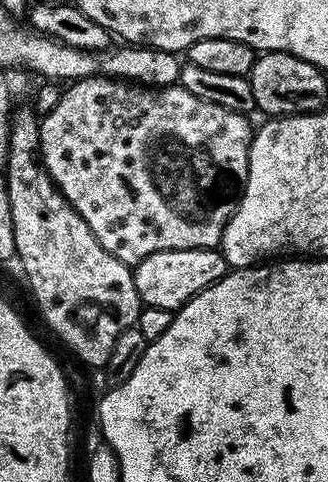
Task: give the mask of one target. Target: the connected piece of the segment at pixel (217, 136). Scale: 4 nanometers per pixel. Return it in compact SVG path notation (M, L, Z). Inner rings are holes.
M106 75L83 77L79 81L72 81L63 89L63 97L53 107L53 111L42 114L39 123L39 138L41 147L39 155L41 164L46 169L56 189L63 194L65 200L72 205L89 223L89 231L121 263L132 267L139 265L154 253L161 251L181 251L182 249L214 249L223 240L223 232L228 219L235 213L235 205L249 175L249 147L253 136L253 125L247 122L248 118L237 111L225 111L225 107L217 107L217 103L205 103L205 99L197 99L197 95L189 95L182 85L176 83L166 87L148 87Z

